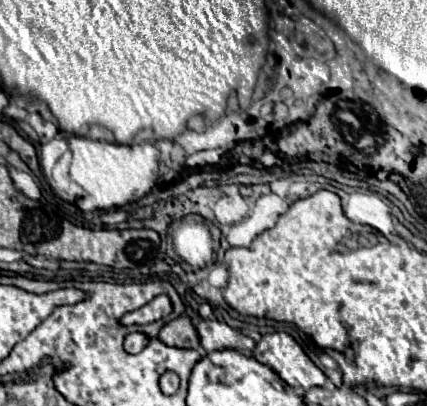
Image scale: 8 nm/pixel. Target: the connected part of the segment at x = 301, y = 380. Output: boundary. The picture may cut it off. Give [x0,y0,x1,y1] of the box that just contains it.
[254,332,326,390]

